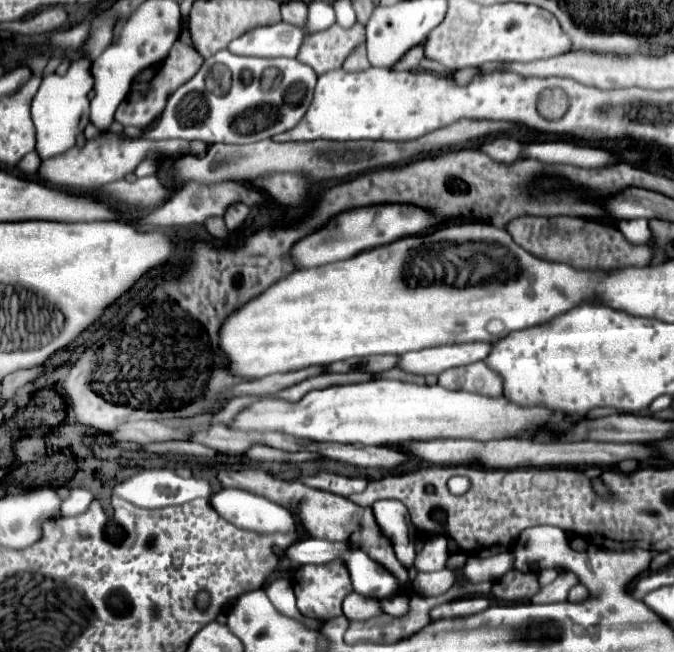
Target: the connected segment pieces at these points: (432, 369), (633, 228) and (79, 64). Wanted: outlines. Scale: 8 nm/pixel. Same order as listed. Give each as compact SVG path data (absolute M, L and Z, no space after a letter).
M459 343L459 345L443 345L443 347L431 347L421 351L411 351L401 355L399 365L401 369L417 375L439 375L441 371L471 365L477 361L485 361L485 357L491 353L489 343Z
M631 219L631 221L619 221L617 227L625 233L625 237L631 243L651 243L651 229L645 219Z
M75 59L65 75L45 75L33 101L31 101L31 117L37 127L37 147L41 159L51 159L55 155L63 155L63 151L71 149L77 143L77 135L89 123L89 99L87 93L93 89L91 79L91 61Z

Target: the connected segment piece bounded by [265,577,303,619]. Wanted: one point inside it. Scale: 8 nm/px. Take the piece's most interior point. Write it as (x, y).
(280, 592)

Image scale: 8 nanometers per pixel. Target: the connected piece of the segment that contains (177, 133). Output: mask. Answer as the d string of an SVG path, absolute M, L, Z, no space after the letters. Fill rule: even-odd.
M223 49L203 63L193 79L181 85L167 101L165 115L159 123L159 139L199 139L203 143L255 143L269 139L295 127L305 115L313 99L317 75L297 59L259 59L239 57ZM213 65L225 65L231 71L231 87L227 93L207 91L207 73ZM265 71L279 71L279 83L265 85Z

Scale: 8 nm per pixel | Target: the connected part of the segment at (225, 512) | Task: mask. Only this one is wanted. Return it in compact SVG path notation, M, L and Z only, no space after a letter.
M221 489L211 497L211 505L225 521L247 531L277 533L295 529L295 517L285 507L243 489Z

